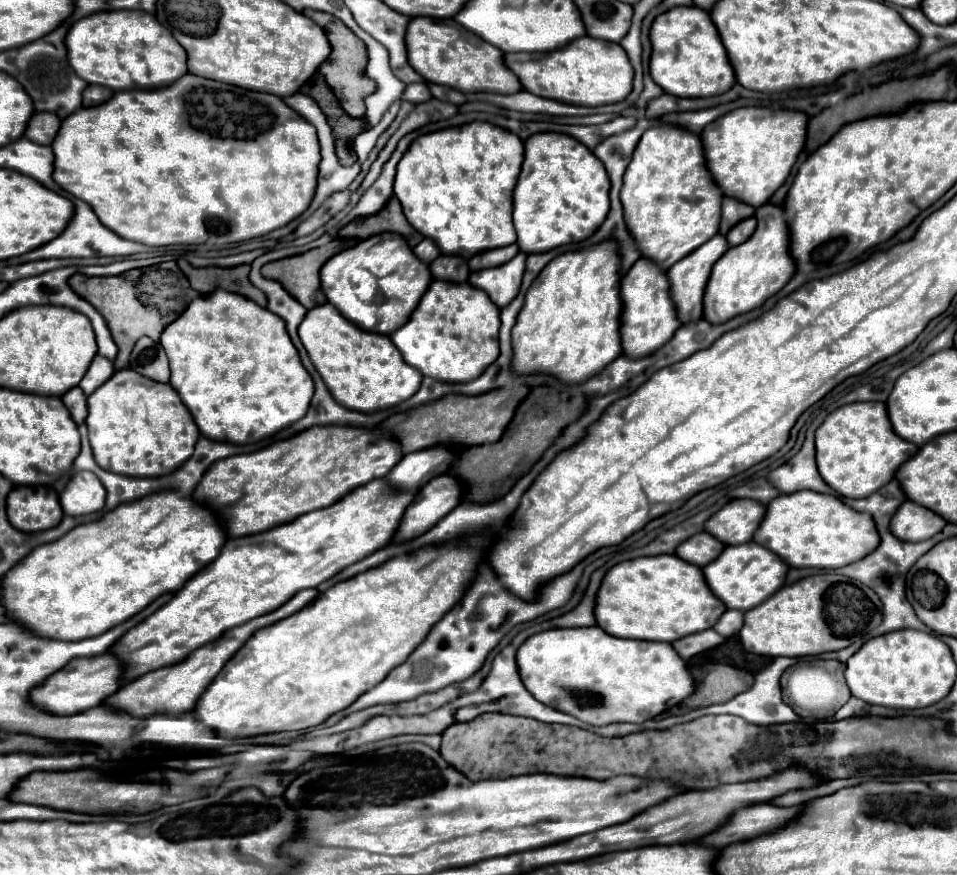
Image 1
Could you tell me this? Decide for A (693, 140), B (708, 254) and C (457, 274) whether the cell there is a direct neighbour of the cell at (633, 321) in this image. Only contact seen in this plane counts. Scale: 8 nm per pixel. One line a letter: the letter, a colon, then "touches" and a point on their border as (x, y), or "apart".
A: touches (654, 264)
B: touches (671, 299)
C: apart

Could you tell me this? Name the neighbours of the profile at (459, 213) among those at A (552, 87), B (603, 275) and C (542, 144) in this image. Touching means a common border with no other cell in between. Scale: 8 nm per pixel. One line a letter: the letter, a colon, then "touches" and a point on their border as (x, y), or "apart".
A: apart
B: apart
C: touches (513, 191)

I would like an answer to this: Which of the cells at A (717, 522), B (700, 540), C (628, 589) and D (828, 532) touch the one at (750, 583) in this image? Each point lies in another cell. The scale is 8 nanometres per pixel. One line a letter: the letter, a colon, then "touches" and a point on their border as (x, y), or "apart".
A: touches (738, 544)
B: touches (714, 558)
C: touches (711, 591)
D: touches (771, 552)

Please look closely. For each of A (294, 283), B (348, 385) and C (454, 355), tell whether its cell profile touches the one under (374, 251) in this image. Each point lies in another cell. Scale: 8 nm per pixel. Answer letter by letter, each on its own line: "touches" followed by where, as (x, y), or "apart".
A: touches (325, 263)
B: touches (353, 322)
C: touches (413, 310)

